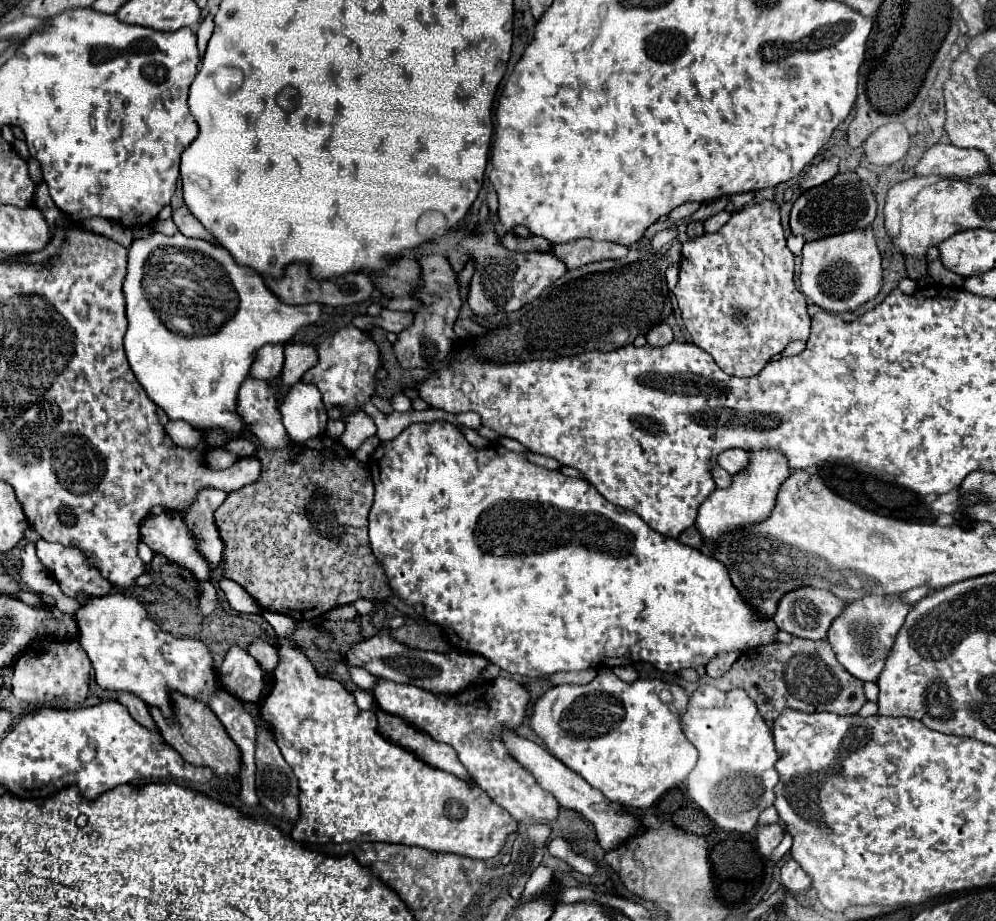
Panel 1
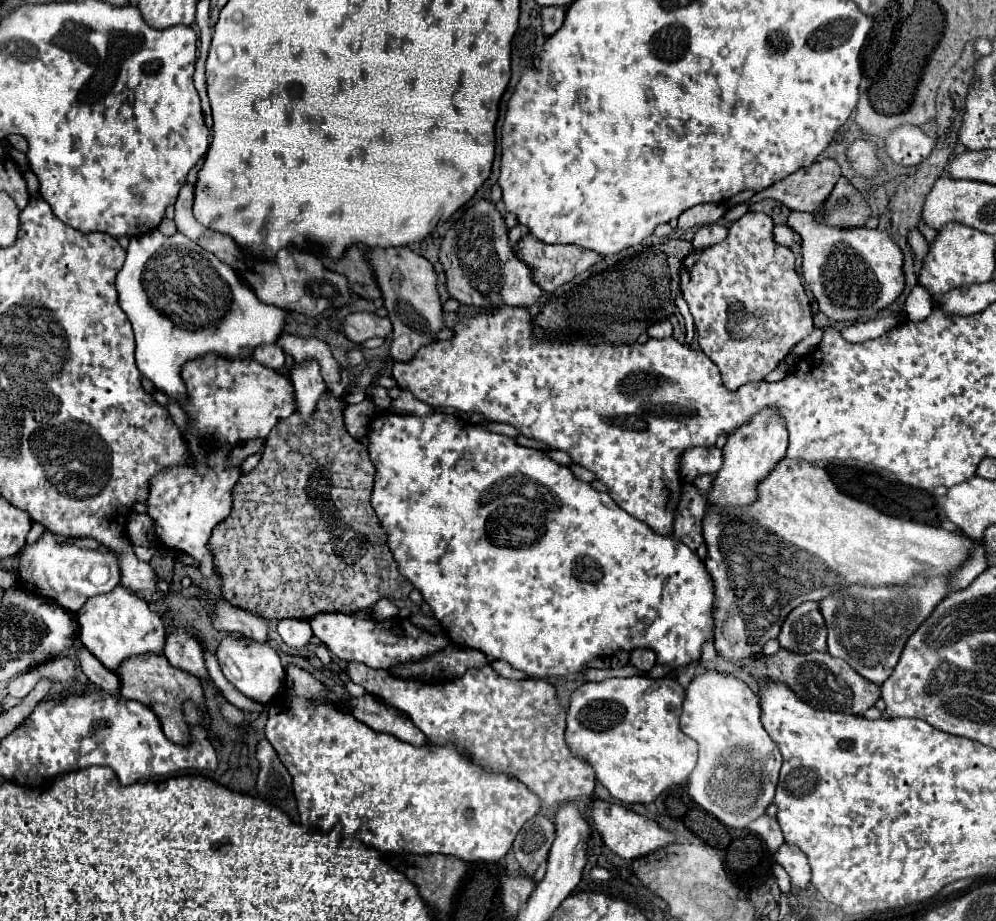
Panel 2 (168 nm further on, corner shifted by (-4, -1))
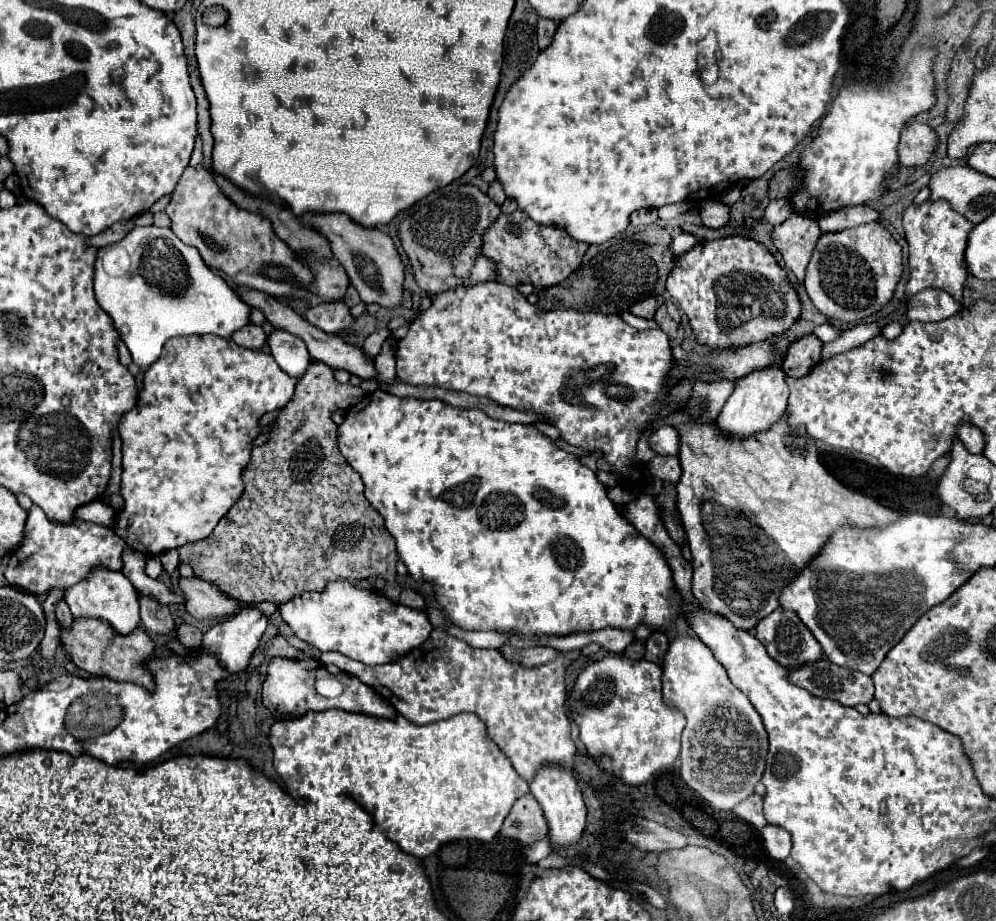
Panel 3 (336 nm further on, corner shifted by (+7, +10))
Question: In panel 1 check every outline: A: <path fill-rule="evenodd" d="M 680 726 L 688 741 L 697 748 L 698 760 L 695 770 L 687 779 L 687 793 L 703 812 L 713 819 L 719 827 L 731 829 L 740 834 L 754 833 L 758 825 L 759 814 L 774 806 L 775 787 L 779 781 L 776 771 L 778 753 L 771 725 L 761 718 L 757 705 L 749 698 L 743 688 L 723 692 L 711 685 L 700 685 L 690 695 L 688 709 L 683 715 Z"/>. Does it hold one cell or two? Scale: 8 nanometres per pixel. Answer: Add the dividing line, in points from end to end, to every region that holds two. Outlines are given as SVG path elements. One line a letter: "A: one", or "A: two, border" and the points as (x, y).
A: one

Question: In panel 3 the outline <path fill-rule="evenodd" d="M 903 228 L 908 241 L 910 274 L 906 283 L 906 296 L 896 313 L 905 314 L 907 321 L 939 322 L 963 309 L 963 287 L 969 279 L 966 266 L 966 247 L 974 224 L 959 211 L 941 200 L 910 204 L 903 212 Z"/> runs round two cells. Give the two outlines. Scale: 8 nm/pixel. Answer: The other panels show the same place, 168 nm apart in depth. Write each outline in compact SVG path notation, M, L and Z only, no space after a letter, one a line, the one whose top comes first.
M943 200L925 201L920 205L910 204L903 213L903 228L910 249L910 255L908 255L910 277L906 283L906 296L896 309L896 313L905 314L909 299L923 289L944 289L956 299L961 300L964 283L969 279L966 247L970 232L975 225L969 223L959 211L952 209L952 206Z
M940 288L923 289L909 299L905 316L907 321L939 322L963 309L961 300Z

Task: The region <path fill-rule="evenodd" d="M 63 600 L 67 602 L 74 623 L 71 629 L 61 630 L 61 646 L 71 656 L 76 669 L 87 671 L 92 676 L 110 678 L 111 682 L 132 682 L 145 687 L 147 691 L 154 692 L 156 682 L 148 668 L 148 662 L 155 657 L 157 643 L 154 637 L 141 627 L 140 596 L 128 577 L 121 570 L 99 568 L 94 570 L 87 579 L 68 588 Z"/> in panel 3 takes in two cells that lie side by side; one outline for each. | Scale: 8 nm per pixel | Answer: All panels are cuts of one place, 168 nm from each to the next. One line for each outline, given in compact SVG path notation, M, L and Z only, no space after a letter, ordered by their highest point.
M94 570L87 579L68 588L63 600L67 602L74 620L100 619L124 636L141 627L139 593L121 570Z
M100 619L74 620L72 628L61 630L61 646L71 656L76 669L87 671L92 676L110 678L111 682L132 682L154 692L156 682L148 668L148 662L155 657L156 642L142 627L128 635L120 635L110 624Z

